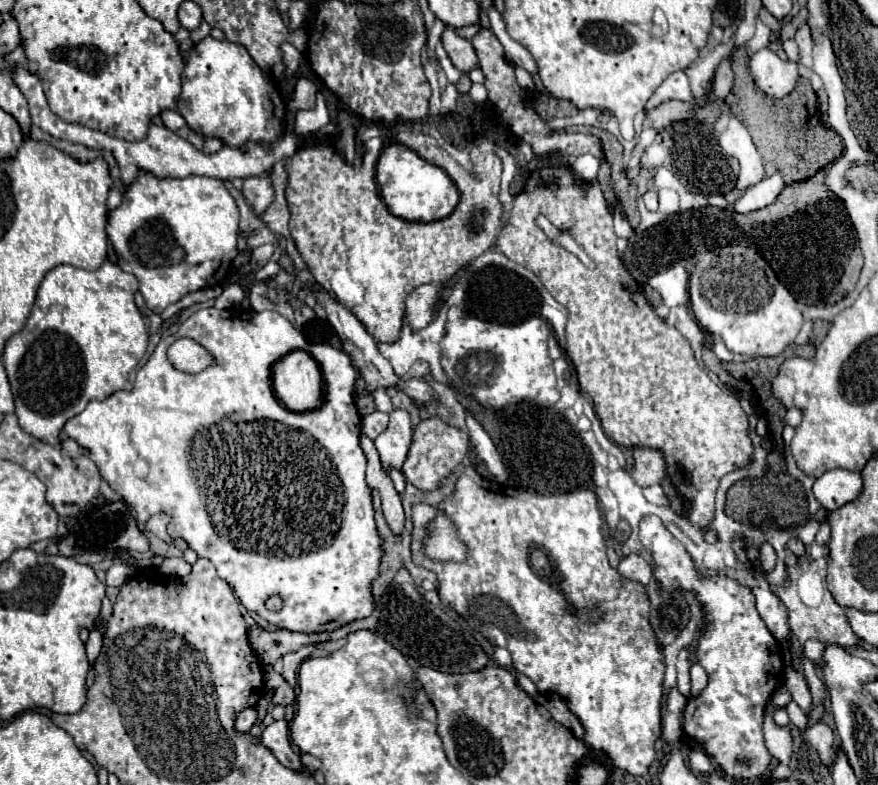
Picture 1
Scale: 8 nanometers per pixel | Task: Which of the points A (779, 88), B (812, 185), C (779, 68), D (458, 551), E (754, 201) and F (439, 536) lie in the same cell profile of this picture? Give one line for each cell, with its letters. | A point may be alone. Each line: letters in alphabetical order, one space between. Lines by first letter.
A C
B
D F
E

